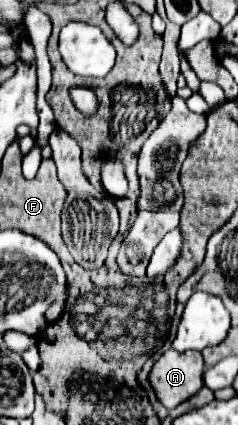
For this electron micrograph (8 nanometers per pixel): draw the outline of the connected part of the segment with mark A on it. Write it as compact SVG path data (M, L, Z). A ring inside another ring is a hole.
M169 349L157 359L149 381L167 409L175 409L203 387L203 355L199 351L179 353Z

